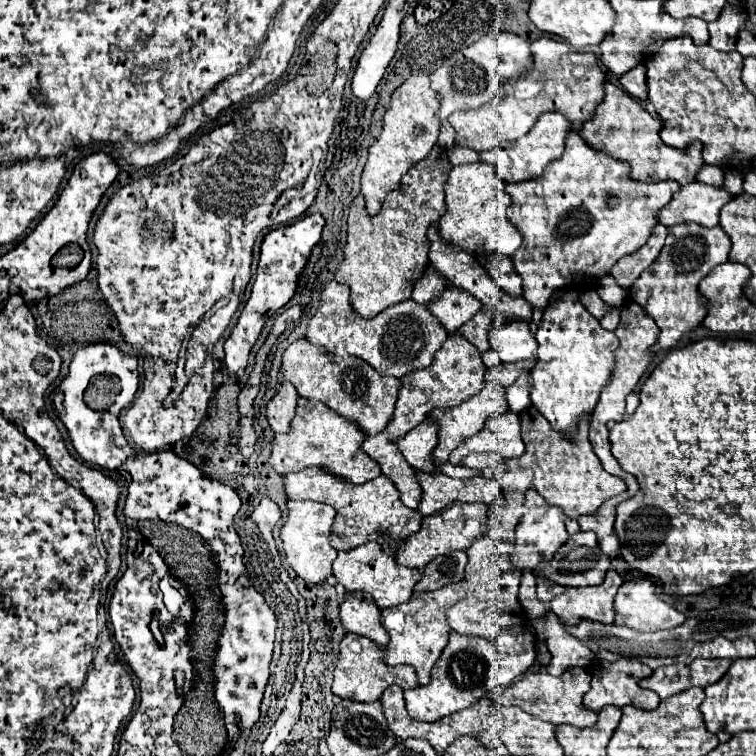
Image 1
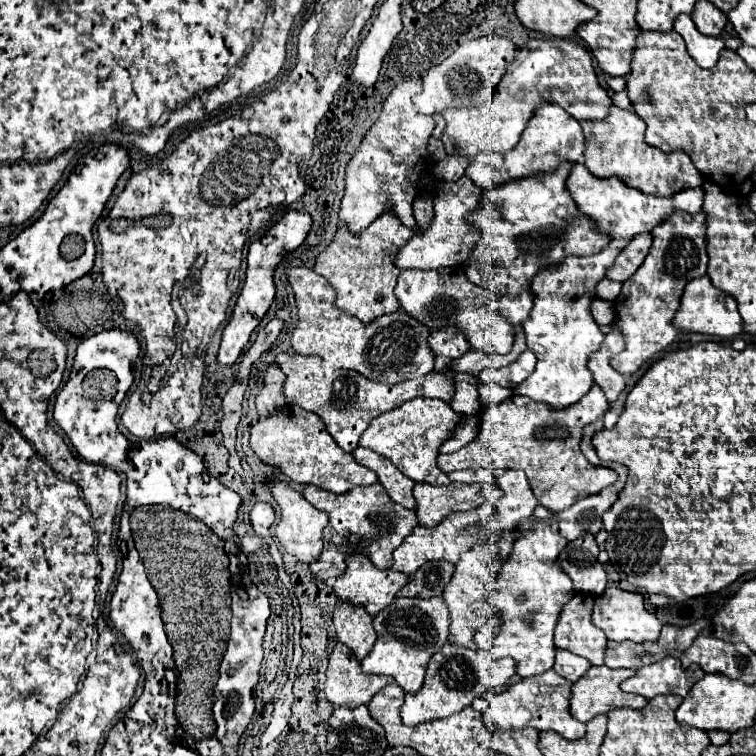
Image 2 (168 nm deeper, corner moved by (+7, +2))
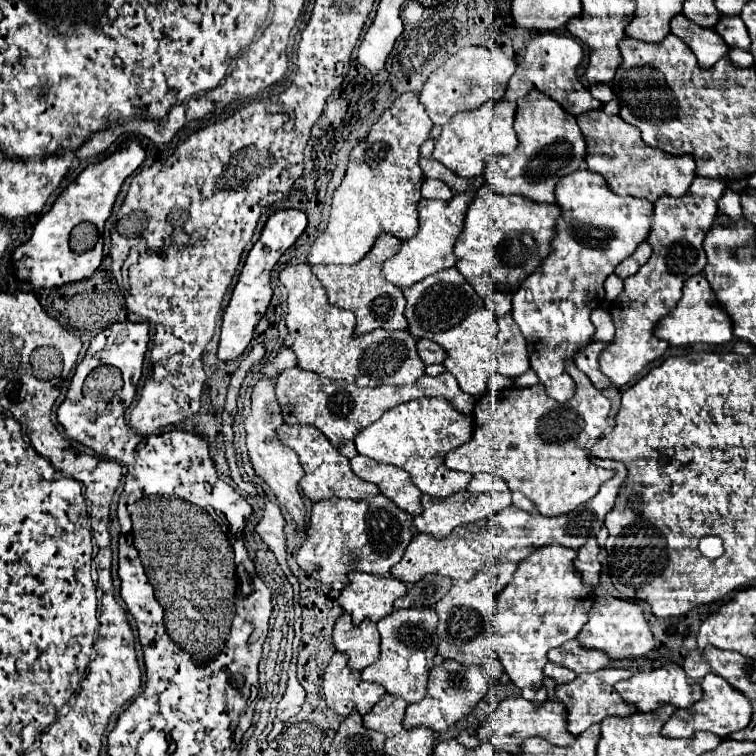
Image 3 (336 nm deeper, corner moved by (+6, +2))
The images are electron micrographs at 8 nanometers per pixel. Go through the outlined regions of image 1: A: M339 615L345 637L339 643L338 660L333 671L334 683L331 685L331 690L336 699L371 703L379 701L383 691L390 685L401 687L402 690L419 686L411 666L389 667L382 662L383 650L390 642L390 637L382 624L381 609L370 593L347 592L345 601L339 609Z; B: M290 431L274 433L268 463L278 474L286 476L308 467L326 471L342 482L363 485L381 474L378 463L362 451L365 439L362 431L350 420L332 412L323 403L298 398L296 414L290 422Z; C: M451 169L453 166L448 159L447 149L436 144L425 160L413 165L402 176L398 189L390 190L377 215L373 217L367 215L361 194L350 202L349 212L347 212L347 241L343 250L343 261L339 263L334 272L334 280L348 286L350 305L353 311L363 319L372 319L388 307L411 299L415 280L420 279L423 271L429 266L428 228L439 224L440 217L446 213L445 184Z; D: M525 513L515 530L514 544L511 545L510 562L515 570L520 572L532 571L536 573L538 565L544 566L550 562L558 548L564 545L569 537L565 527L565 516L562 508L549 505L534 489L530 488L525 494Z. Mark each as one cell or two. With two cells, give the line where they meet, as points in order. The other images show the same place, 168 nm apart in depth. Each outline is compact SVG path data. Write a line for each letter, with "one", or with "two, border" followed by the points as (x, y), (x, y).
A: two, border (345, 634), (351, 632), (365, 636), (383, 649)
B: one
C: one
D: one

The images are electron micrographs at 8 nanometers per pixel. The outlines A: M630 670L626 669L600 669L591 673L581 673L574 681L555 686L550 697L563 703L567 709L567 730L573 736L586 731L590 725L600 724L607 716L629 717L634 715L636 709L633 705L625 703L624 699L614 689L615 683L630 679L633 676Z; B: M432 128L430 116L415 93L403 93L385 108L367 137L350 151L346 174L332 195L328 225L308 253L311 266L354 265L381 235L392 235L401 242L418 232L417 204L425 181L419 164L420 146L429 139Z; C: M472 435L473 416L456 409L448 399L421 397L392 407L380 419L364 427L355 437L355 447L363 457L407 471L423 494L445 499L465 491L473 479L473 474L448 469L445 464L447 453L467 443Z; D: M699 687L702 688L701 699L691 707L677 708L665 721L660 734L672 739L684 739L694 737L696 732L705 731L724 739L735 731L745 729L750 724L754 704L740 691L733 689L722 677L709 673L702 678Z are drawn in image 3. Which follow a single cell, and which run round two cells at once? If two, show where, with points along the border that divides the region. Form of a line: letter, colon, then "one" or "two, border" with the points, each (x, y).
A: one
B: one
C: one
D: one

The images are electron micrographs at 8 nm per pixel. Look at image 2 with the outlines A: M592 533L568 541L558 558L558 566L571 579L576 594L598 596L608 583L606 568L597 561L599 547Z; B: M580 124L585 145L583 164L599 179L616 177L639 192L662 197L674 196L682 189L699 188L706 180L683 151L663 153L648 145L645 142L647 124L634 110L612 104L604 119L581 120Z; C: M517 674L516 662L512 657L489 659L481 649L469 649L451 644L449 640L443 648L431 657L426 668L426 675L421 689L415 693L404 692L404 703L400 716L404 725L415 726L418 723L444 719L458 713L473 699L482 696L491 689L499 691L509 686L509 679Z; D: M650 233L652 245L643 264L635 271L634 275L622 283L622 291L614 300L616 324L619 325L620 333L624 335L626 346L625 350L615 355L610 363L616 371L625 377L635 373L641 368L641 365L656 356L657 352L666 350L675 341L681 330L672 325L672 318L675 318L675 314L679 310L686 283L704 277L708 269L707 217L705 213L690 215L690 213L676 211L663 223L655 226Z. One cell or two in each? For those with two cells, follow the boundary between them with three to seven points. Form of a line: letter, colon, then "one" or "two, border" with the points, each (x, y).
A: one
B: one
C: one
D: one

